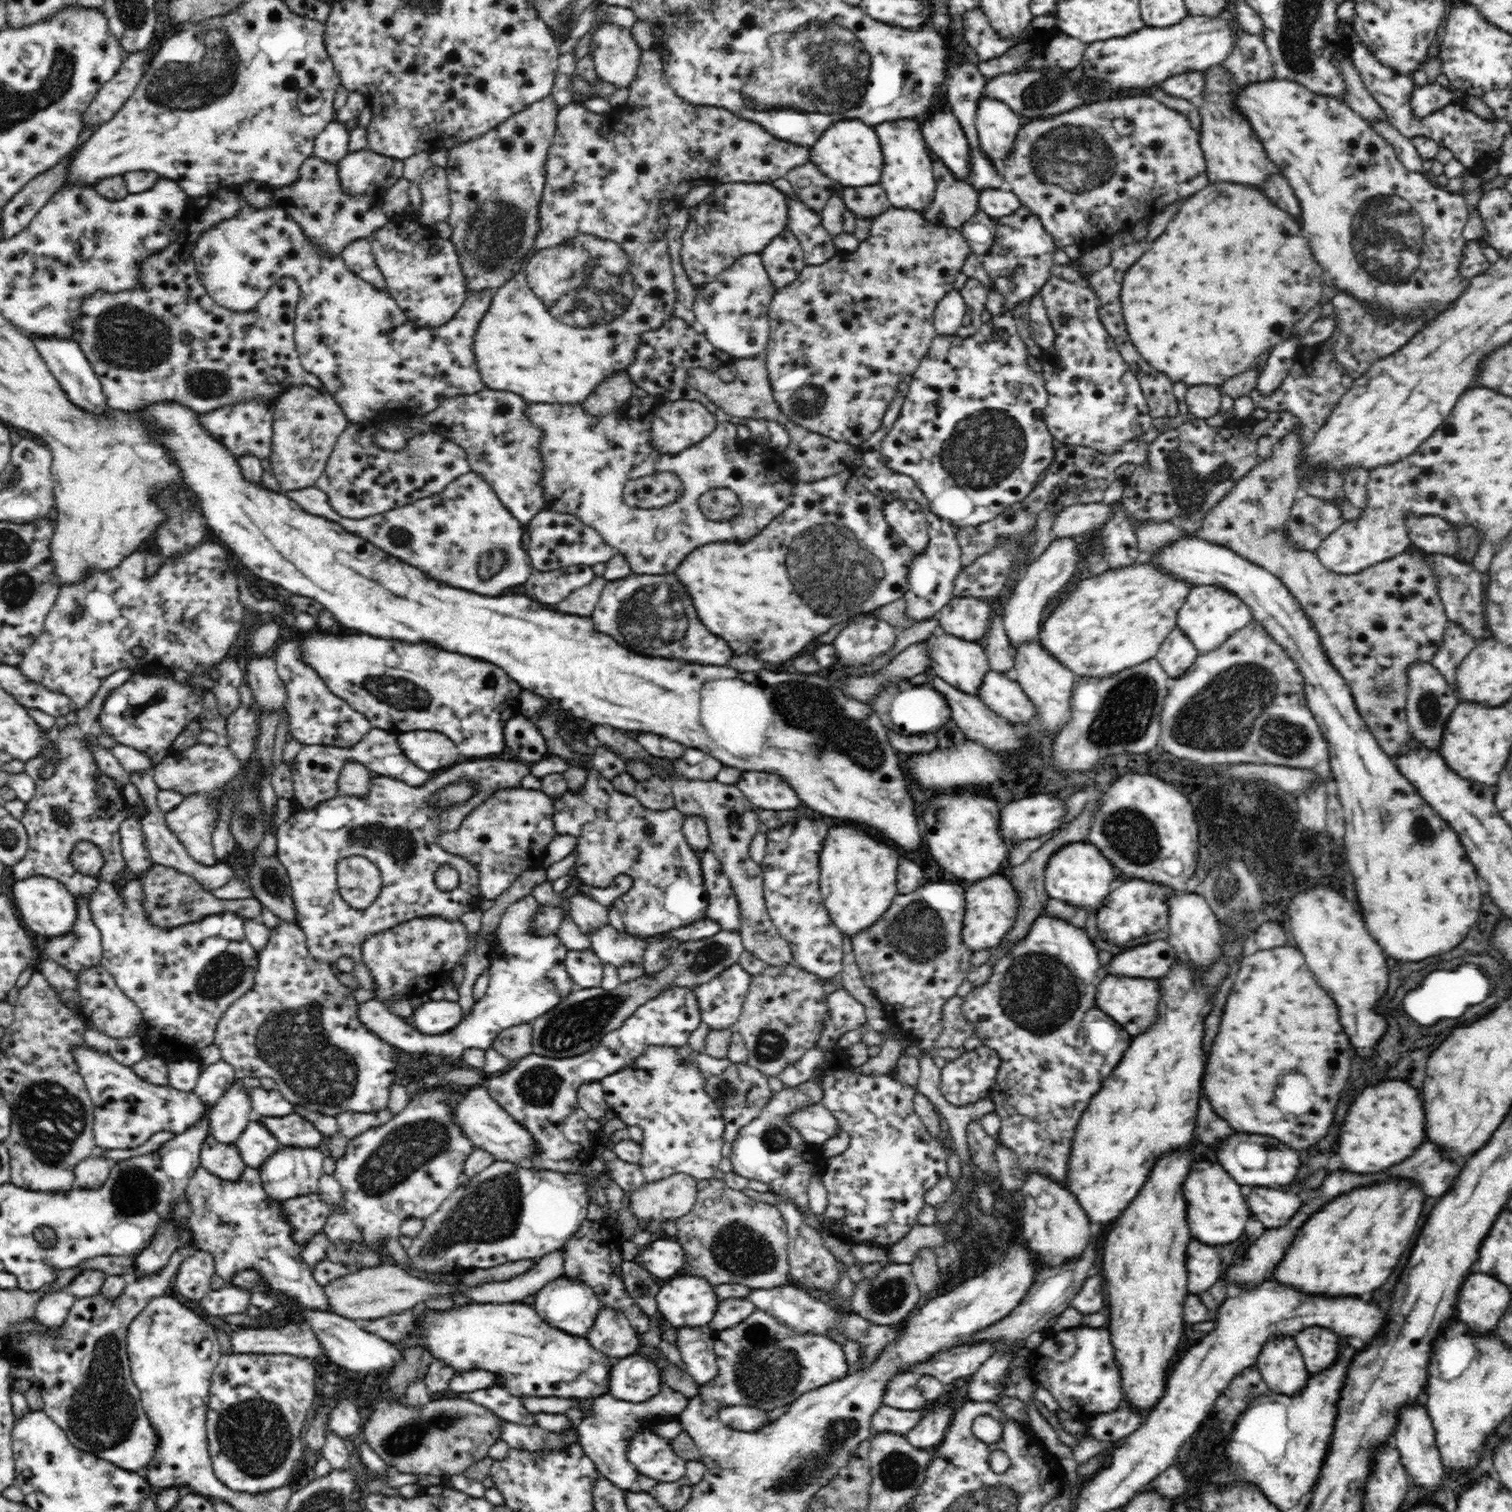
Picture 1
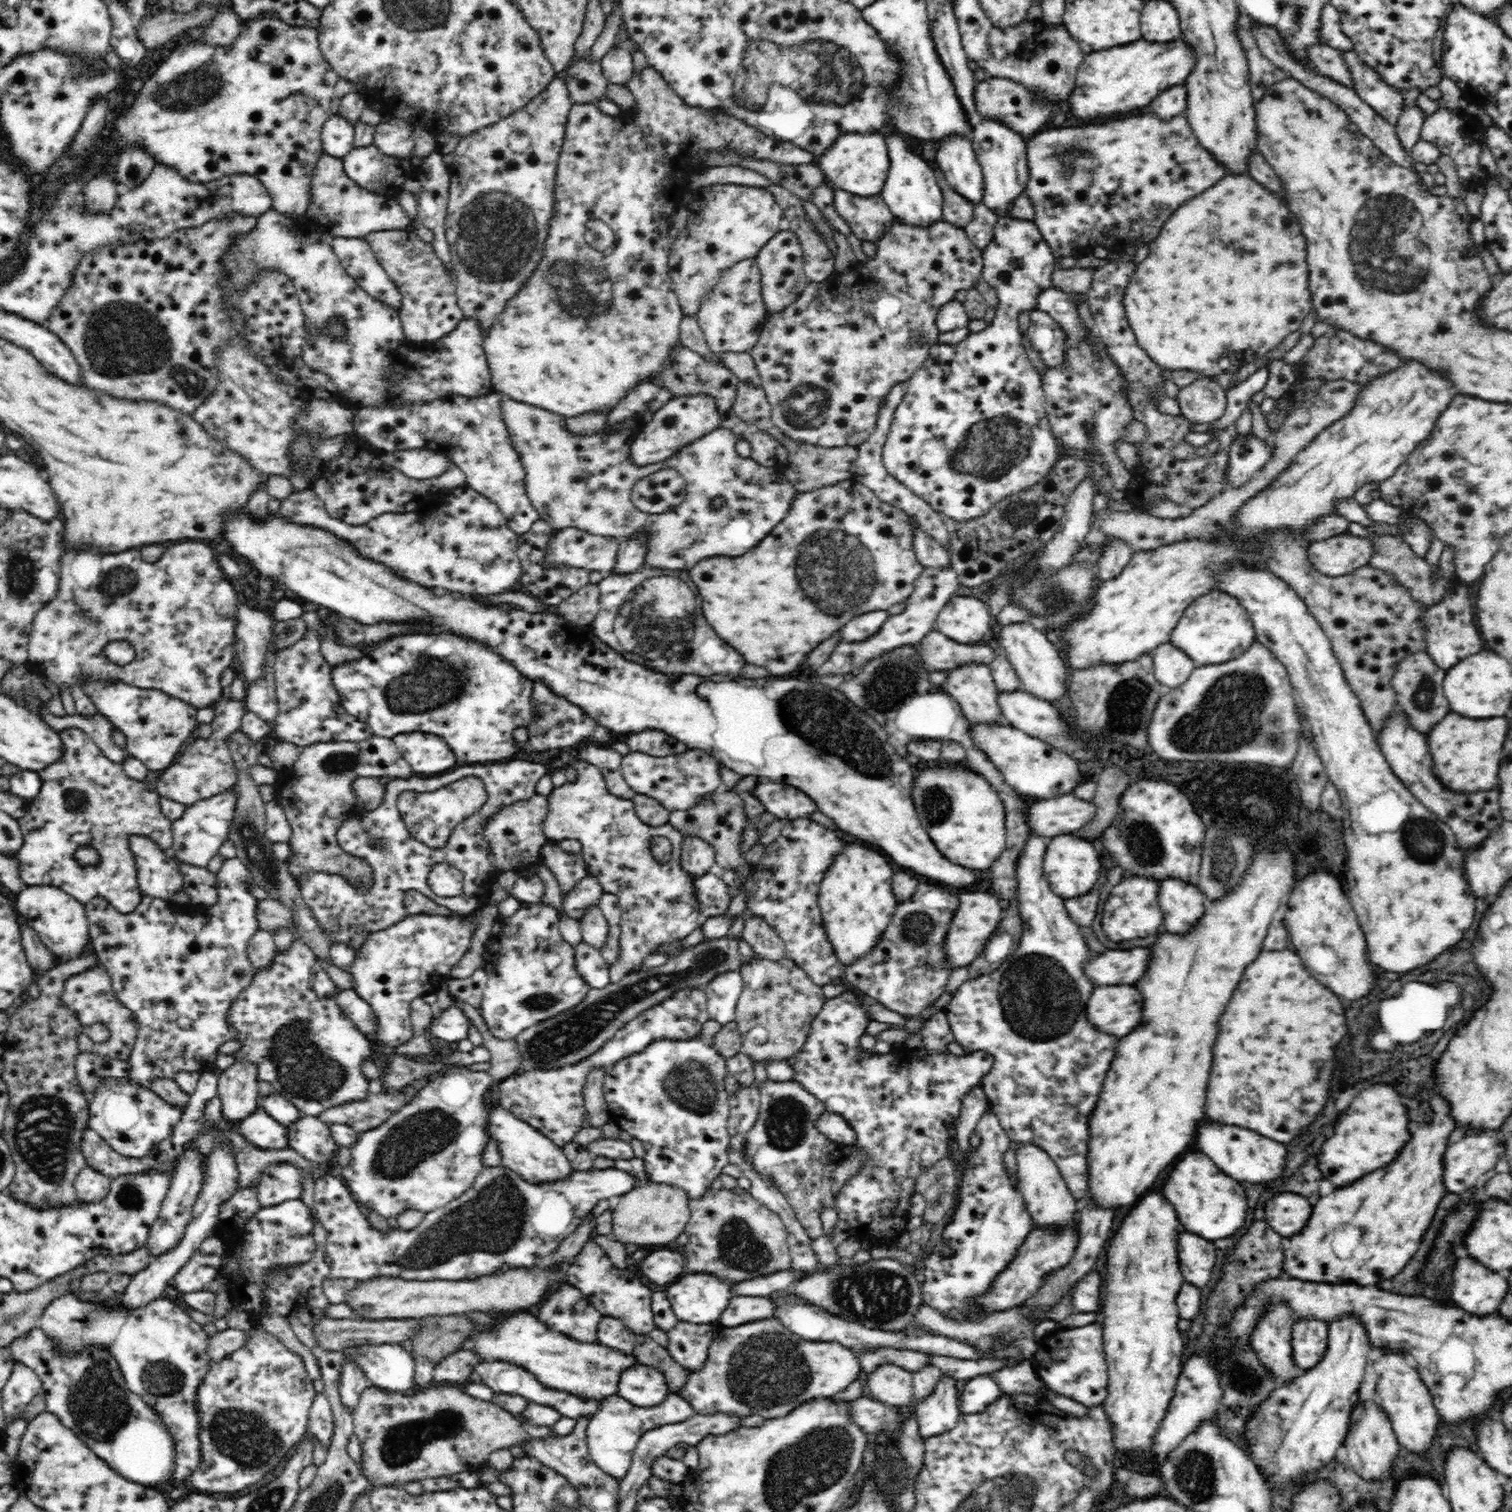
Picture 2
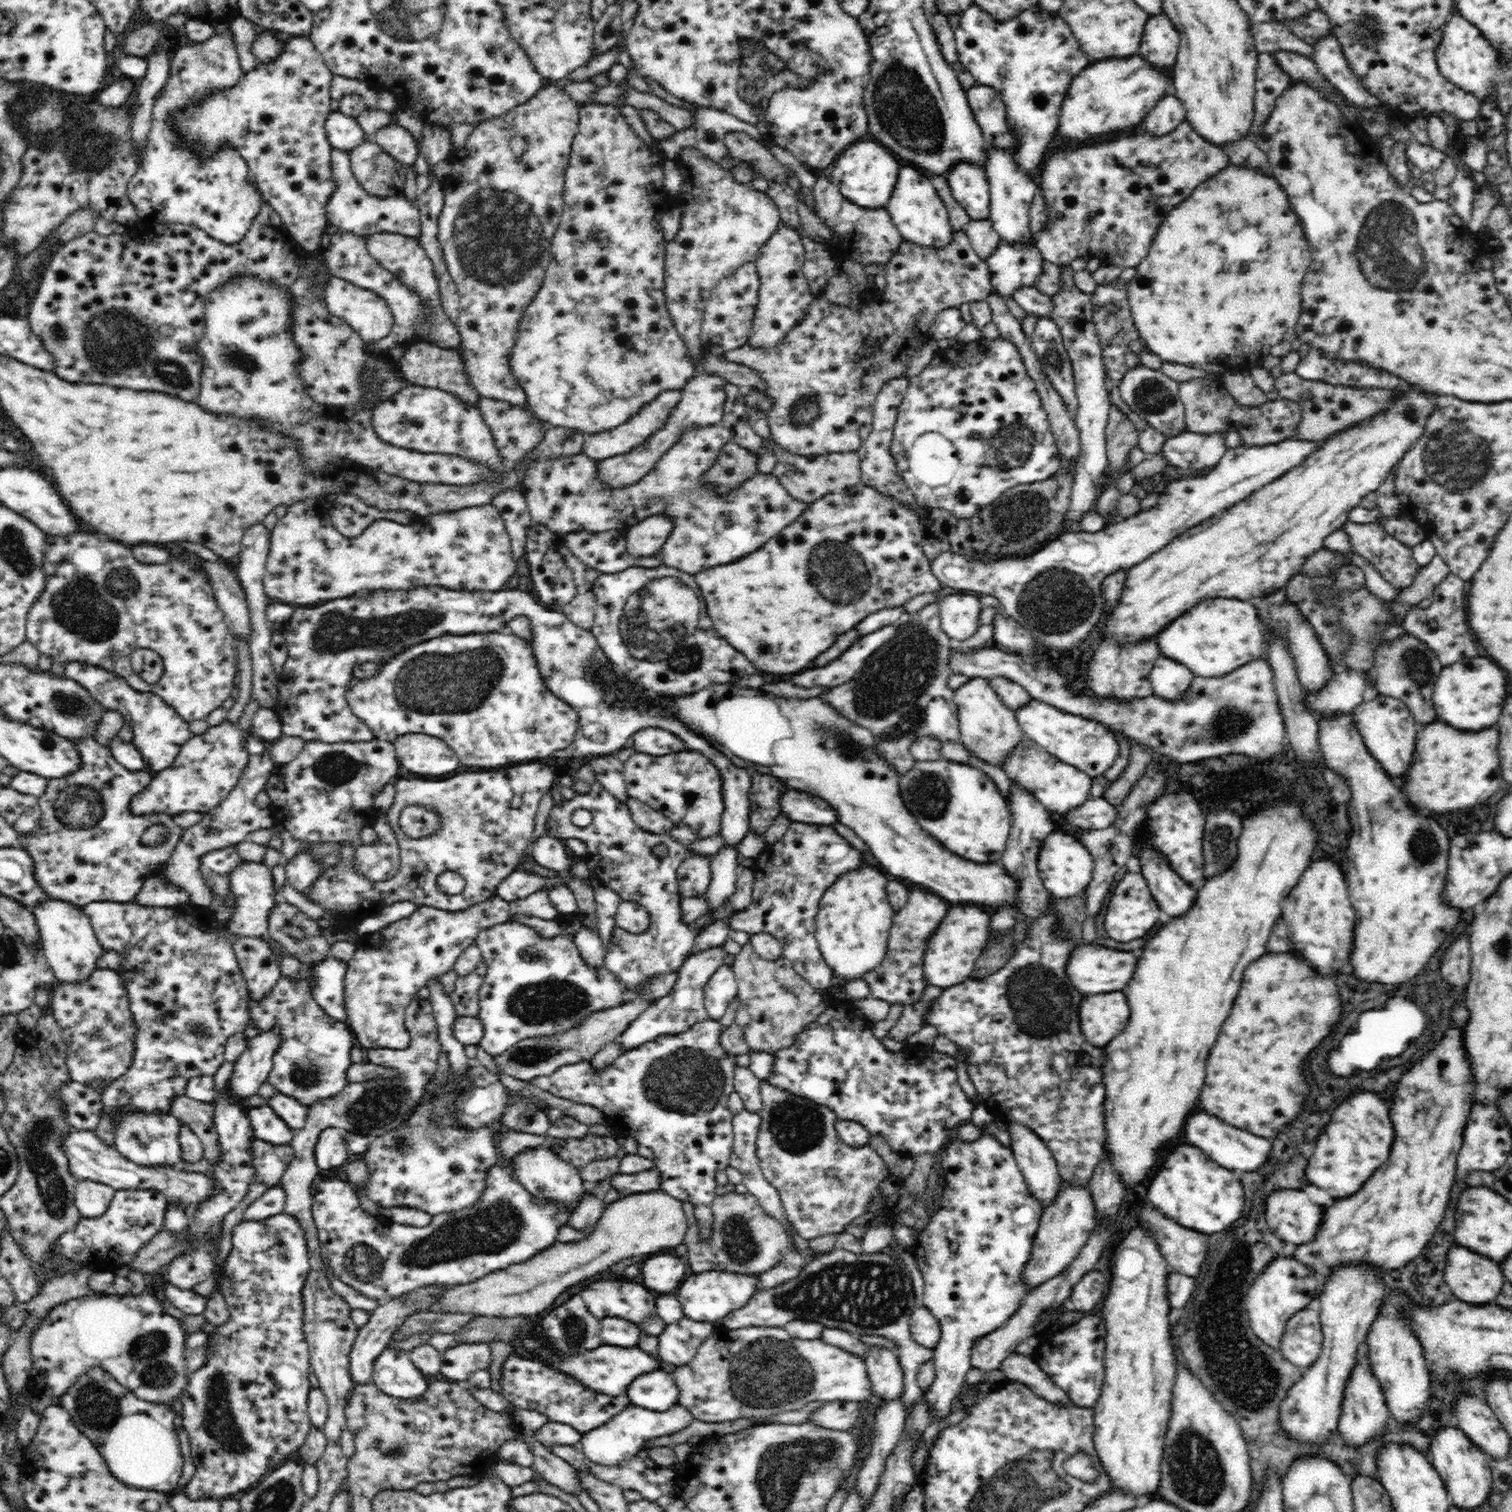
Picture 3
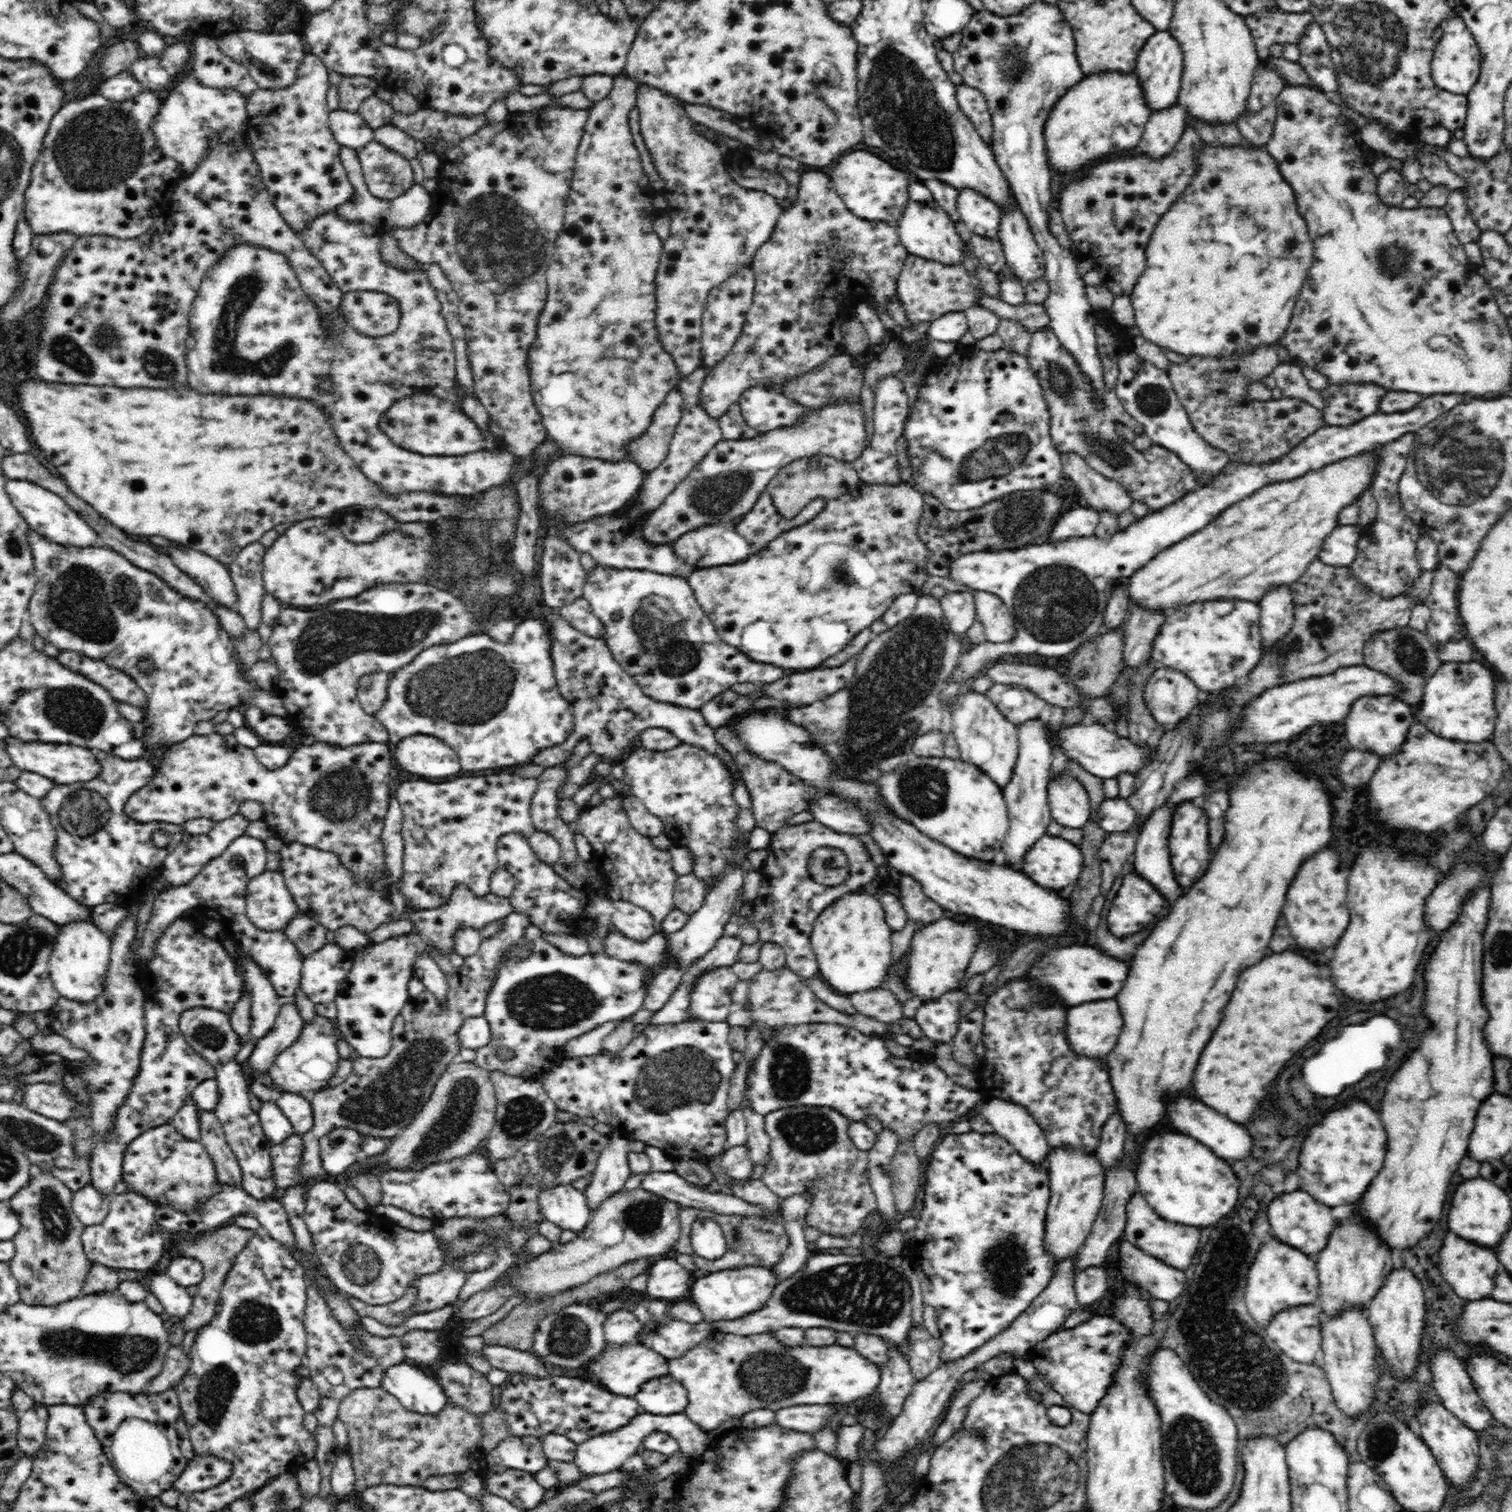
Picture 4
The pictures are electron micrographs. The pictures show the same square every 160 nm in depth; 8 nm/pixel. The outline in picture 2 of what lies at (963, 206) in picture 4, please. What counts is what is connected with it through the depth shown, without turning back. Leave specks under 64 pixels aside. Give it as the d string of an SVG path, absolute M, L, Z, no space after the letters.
M952 135L940 140L938 145L935 160L946 182L974 205L982 202L983 172L971 139Z

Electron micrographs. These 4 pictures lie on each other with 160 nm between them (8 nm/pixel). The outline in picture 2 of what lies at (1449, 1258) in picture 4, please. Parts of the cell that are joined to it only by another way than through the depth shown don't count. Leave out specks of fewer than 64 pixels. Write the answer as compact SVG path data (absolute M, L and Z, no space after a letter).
M1472 1256L1458 1258L1458 1262L1456 1262L1454 1270L1452 1270L1452 1290L1450 1290L1450 1296L1452 1296L1452 1300L1460 1308L1470 1312L1470 1315L1486 1316L1486 1314L1496 1312L1500 1302L1504 1300L1504 1296L1506 1296L1506 1280L1500 1274L1492 1272L1490 1268L1482 1266L1480 1262L1474 1262Z

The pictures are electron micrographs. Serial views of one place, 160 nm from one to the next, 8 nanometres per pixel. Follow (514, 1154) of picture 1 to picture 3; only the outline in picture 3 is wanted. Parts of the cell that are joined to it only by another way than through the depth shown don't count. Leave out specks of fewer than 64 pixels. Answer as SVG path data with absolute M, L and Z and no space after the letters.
M552 1147L528 1148L516 1154L511 1163L515 1177L531 1195L564 1205L570 1215L578 1208L583 1192L587 1189L587 1185L582 1182L580 1168L566 1162Z

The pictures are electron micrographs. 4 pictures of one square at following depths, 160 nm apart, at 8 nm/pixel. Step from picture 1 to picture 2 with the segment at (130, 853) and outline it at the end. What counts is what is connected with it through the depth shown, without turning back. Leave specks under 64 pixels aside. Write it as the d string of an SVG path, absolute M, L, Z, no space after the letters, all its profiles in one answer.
M132 836L129 842L141 893L172 903L173 898L185 888L174 857L162 851L146 836Z

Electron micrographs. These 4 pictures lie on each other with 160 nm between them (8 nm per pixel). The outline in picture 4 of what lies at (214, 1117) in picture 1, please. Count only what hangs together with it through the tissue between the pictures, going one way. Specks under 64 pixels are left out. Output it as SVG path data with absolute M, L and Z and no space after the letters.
M289 998L282 1004L272 1030L258 1039L252 1056L245 1063L248 1076L253 1081L253 1074L266 1072L278 1054L290 1048L303 1029L304 1019L296 1006L296 998Z

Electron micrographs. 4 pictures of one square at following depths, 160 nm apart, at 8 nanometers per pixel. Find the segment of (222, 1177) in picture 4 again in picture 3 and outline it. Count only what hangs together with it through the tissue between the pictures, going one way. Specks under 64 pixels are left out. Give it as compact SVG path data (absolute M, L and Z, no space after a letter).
M186 1095L175 1096L171 1114L179 1121L185 1122L196 1133L202 1143L204 1159L214 1167L216 1159L219 1158L221 1144L218 1133L214 1130L212 1102L192 1100Z

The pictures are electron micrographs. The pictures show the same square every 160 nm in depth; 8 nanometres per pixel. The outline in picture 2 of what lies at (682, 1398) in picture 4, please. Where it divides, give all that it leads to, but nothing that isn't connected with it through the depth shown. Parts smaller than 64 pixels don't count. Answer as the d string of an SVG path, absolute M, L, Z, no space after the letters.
M636 1362L622 1371L618 1394L634 1406L650 1408L664 1402L672 1391L668 1389L665 1376L654 1367Z

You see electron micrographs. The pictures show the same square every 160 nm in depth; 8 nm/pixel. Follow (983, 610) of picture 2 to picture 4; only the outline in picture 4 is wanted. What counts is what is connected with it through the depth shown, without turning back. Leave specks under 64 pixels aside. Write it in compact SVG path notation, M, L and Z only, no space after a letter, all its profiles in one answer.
M948 591L939 598L950 630L961 637L976 621L976 607L971 591Z

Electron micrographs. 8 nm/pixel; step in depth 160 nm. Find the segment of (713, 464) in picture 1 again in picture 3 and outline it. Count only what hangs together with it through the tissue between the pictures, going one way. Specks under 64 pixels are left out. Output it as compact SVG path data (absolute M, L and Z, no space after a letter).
M481 397L479 402L484 423L493 433L494 445L498 454L507 462L518 464L523 469L521 488L527 499L527 507L534 523L547 526L552 532L568 534L575 532L601 533L606 530L623 531L645 518L656 514L673 516L675 527L670 536L663 543L658 555L666 566L678 568L688 574L698 574L698 570L720 566L726 562L736 562L746 554L752 554L758 547L774 538L783 528L786 528L795 519L806 512L809 503L798 502L786 493L773 474L756 473L730 492L721 493L718 487L704 482L704 474L717 461L722 446L728 444L730 432L721 425L702 426L690 429L677 442L670 446L657 460L657 464L646 476L637 483L621 489L608 489L600 481L594 479L594 459L583 452L574 456L559 456L557 459L533 459L532 453L545 436L547 425L544 424L532 411L525 407L517 407L511 403Z

